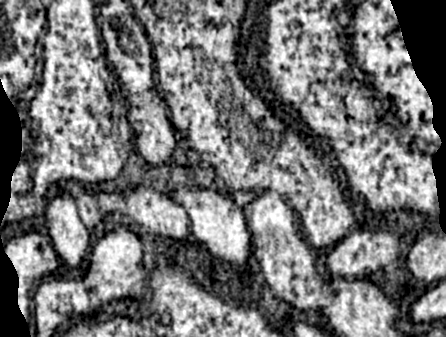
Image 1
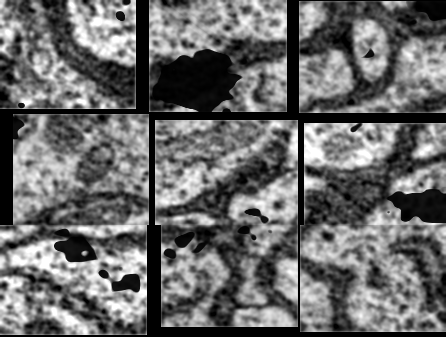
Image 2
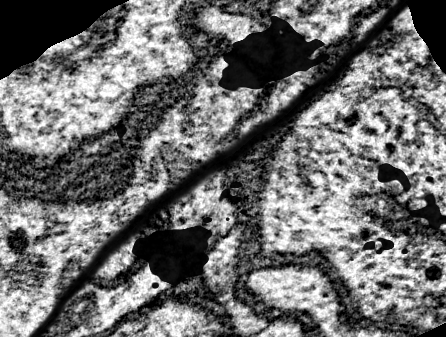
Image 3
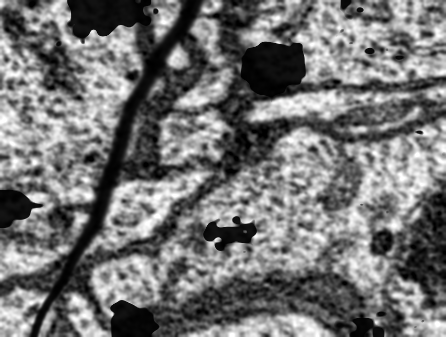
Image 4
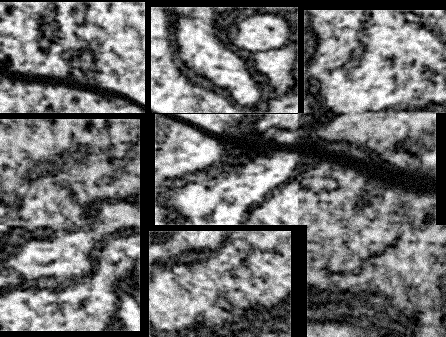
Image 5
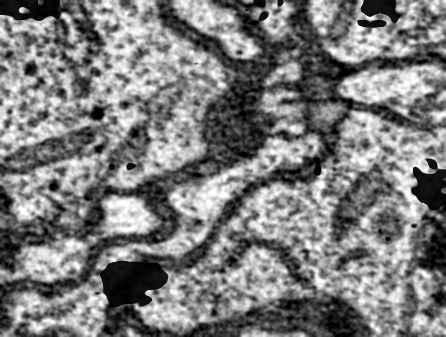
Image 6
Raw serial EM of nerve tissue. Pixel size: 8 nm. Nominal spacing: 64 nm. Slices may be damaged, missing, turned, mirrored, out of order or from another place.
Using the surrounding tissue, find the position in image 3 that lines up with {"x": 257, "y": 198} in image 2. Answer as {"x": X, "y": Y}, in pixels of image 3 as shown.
{"x": 203, "y": 201}

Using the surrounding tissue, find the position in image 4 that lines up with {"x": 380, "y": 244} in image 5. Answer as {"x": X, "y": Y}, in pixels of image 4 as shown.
{"x": 314, "y": 259}

